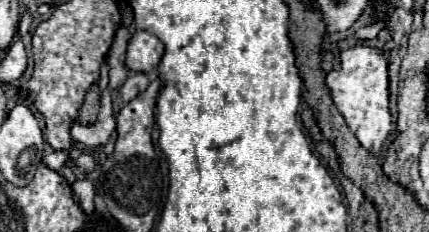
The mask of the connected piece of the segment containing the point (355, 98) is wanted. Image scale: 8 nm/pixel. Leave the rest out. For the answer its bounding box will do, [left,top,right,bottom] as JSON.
[326,43,392,153]

